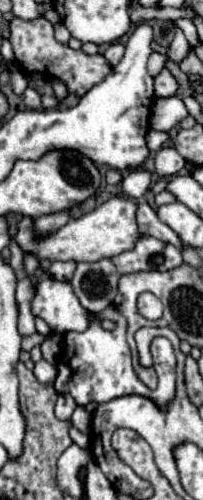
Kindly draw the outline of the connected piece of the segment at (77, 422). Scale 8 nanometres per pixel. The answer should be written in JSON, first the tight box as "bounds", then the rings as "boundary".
{"bounds":[71,407,91,435],"boundary":[[[77,407],[73,417],[71,417],[71,425],[77,427],[81,433],[89,435],[89,431],[91,431],[91,413],[87,413],[85,407]]]}

